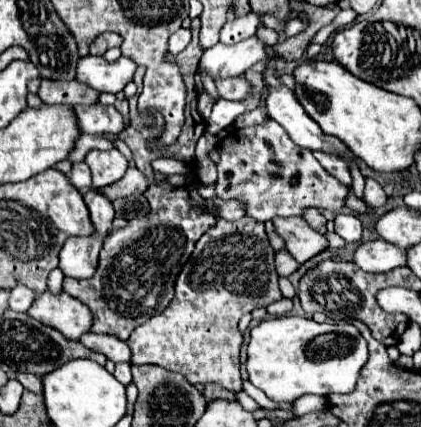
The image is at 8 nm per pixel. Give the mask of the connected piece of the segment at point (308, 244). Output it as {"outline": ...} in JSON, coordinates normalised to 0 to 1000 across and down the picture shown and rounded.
{"outline":[[[648,513],[648,527],[658,532],[658,541],[667,541],[682,588],[710,616],[724,616],[777,578],[772,550],[743,541],[720,513]]]}

